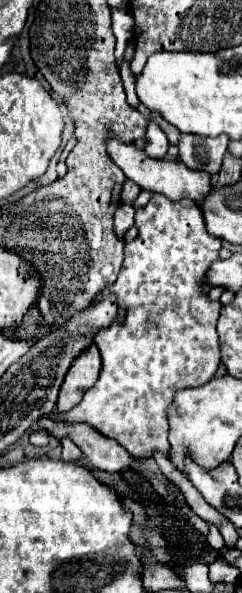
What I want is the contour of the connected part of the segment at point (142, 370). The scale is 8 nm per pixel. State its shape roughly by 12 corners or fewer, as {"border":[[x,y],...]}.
{"border":[[192,199],[136,209],[67,413],[136,459],[168,455],[172,393],[220,365],[202,291],[222,241]]}

